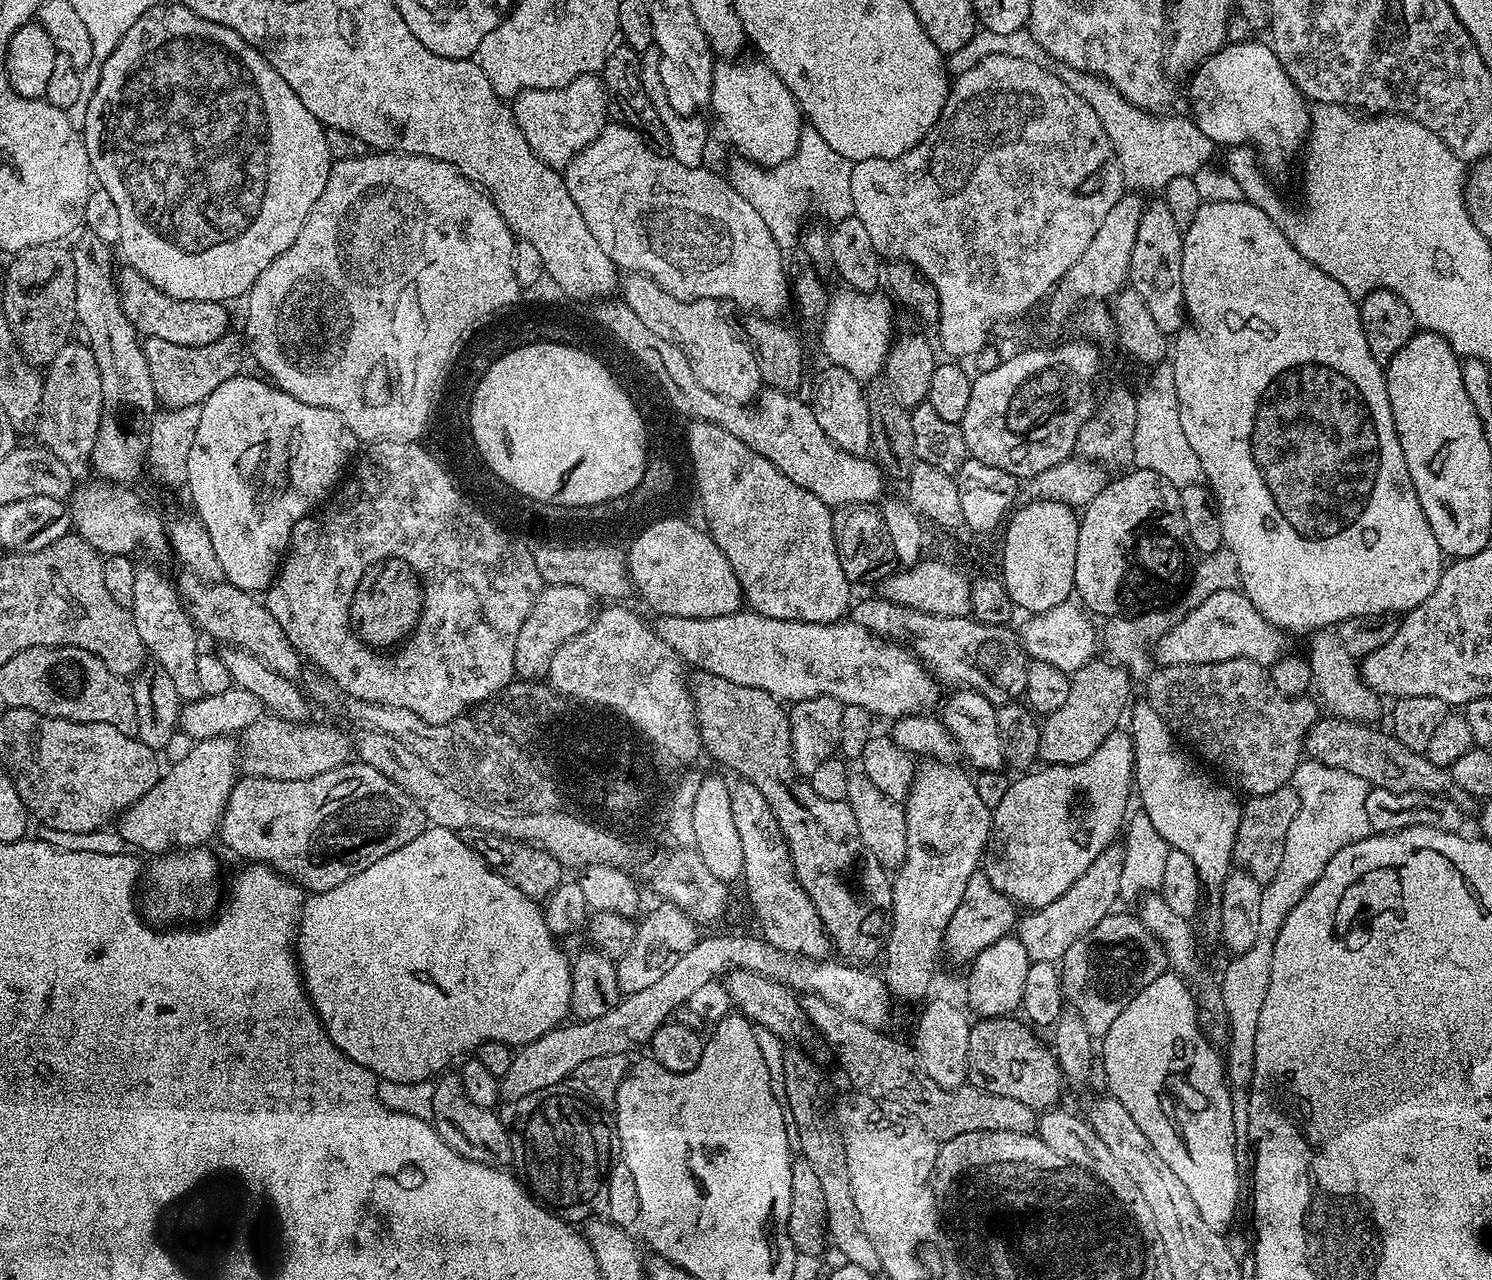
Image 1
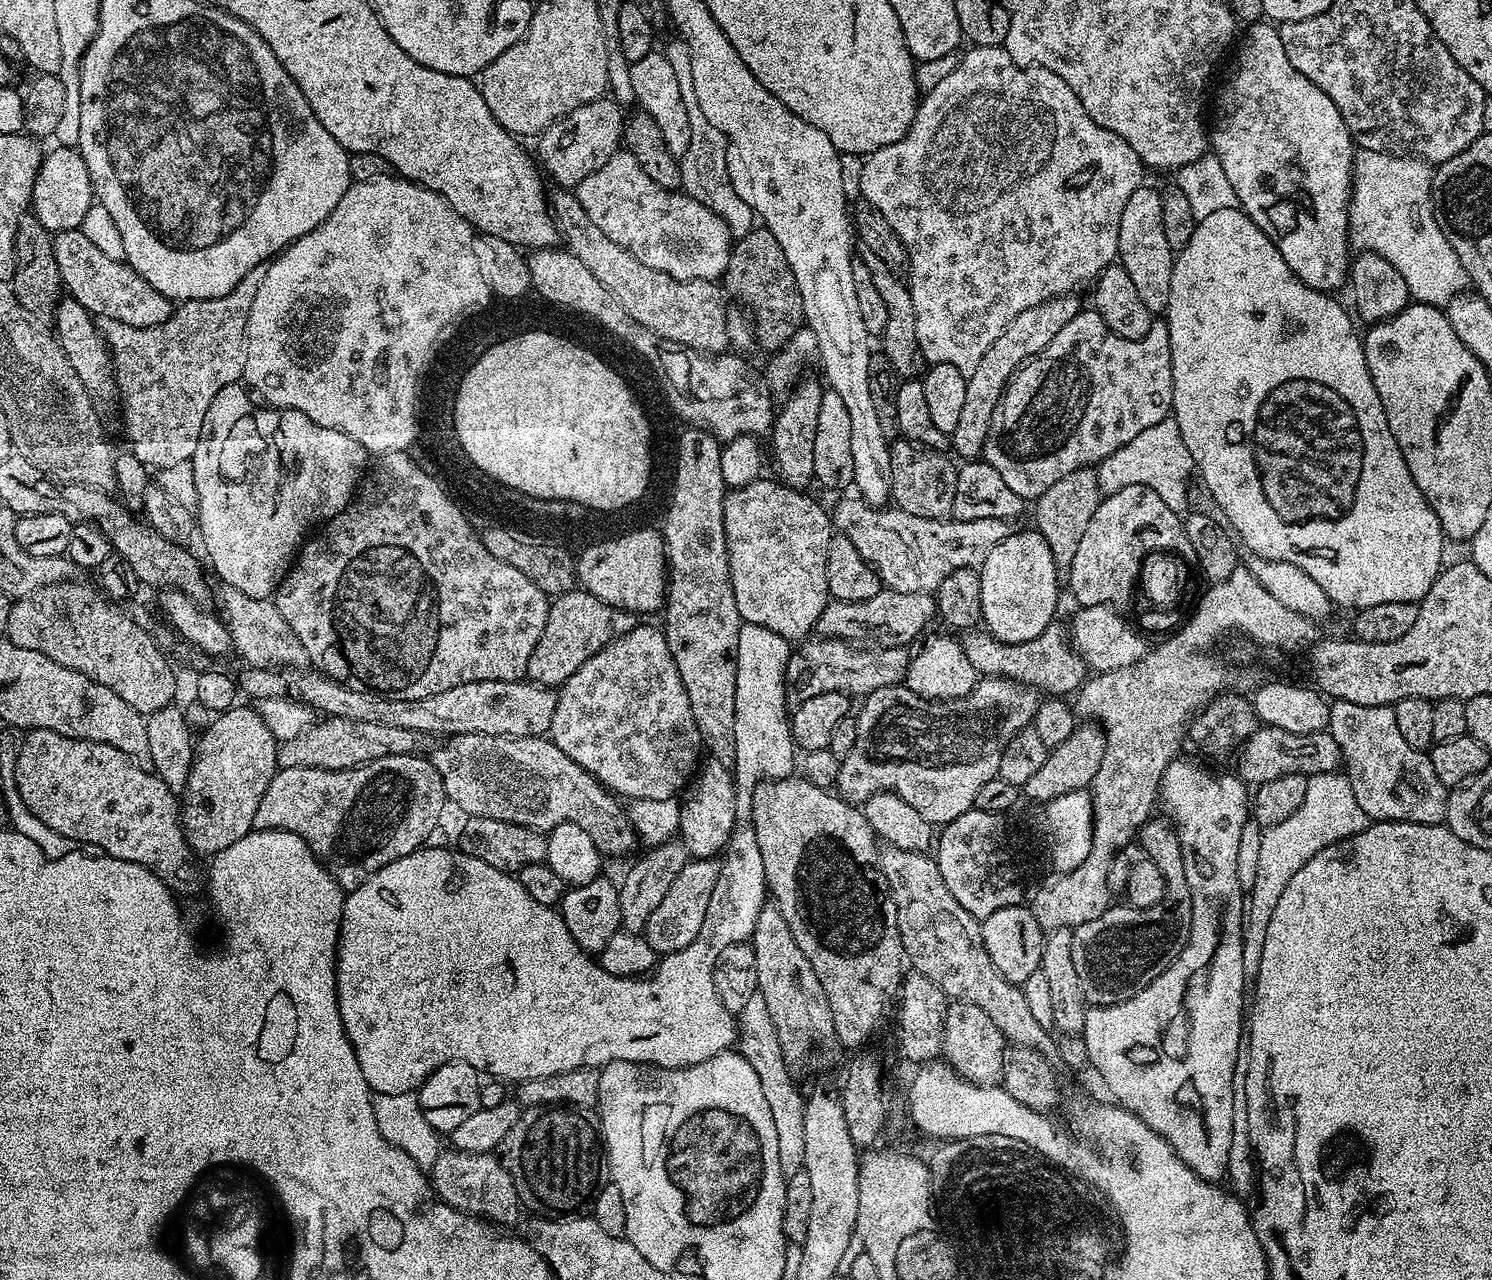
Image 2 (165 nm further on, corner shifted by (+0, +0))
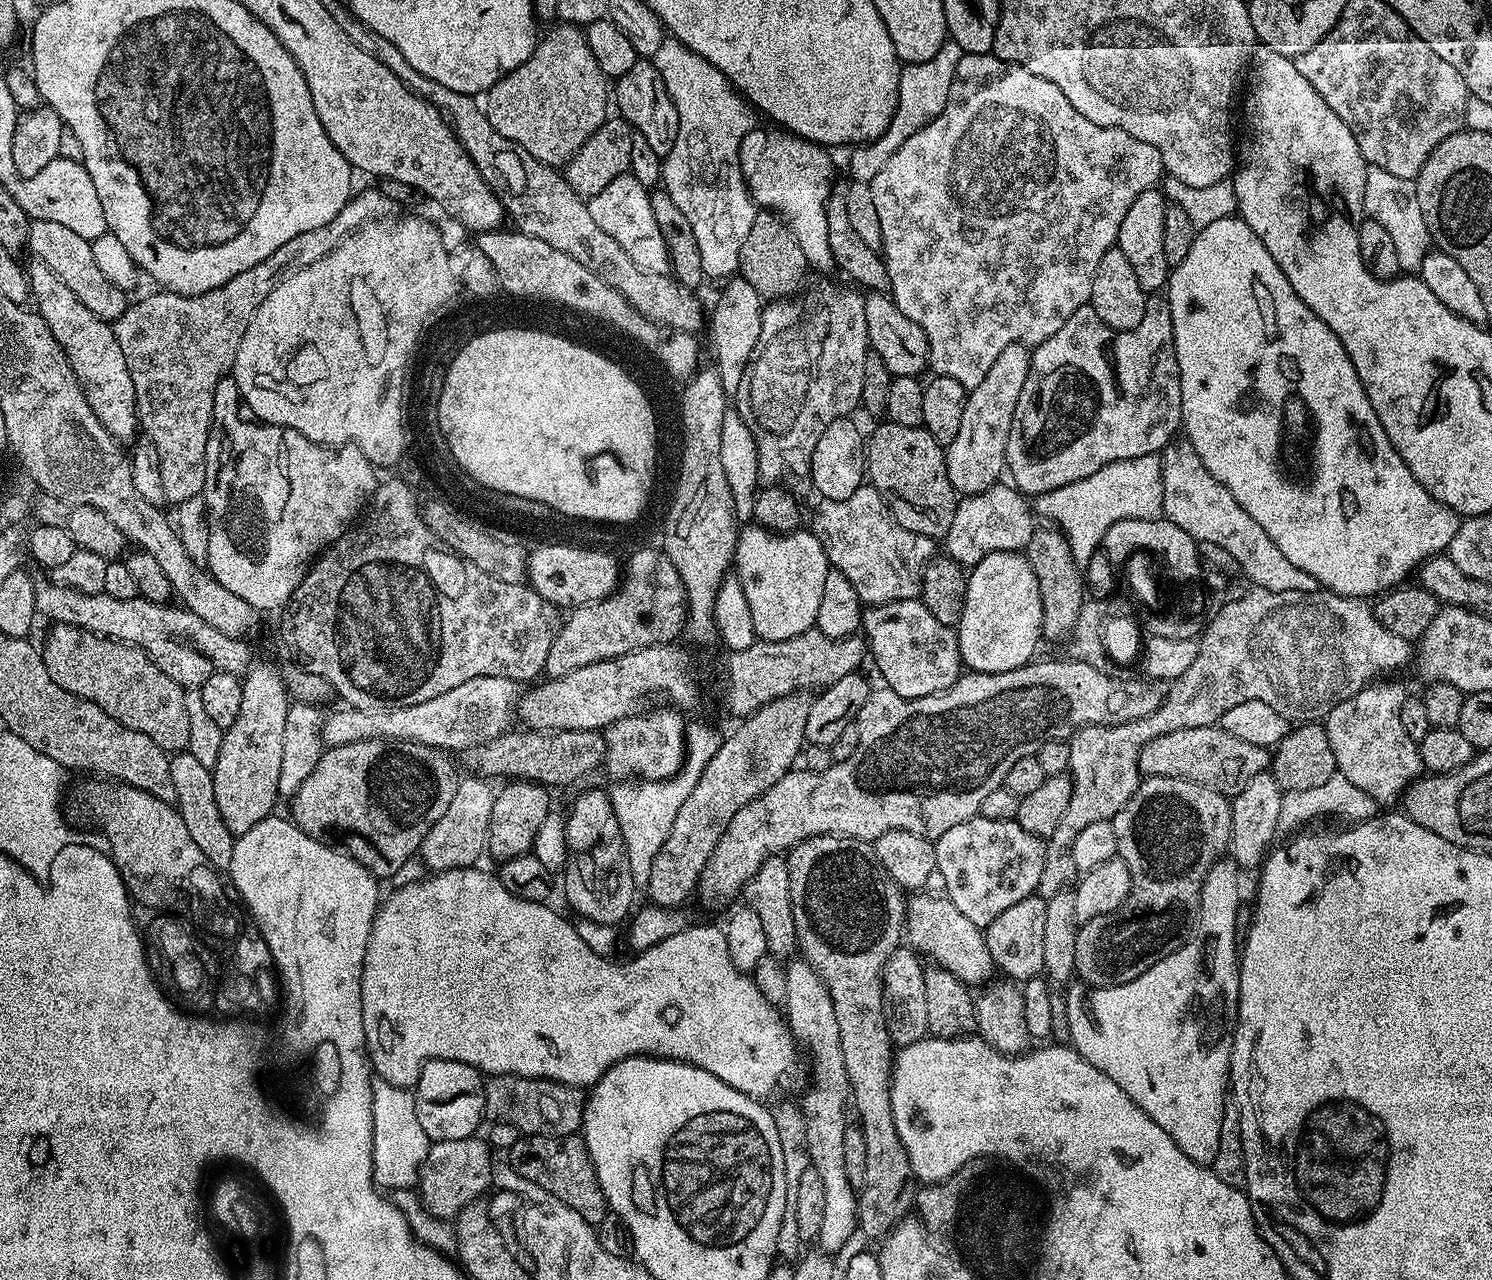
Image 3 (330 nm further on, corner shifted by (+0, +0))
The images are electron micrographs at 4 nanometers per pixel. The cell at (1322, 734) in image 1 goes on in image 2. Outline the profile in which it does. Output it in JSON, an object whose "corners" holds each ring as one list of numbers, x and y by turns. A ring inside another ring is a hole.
{"corners":[[1267,726,1257,727,1255,734,1240,745,1236,758,1235,775,1248,786,1274,782,1274,778,1282,778,1286,774,1302,774,1307,777,1326,774,1337,771,1342,764,1340,747,1338,742,1334,742,1331,732,1325,730,1314,734,1290,734,1290,730]]}

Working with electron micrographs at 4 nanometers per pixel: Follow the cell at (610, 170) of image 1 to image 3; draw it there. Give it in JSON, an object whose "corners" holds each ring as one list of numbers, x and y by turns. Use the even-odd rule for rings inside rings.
{"corners":[[625,174,614,178,610,186,606,186,598,194,587,201,590,218,642,266,642,270,650,270,654,274,669,274,672,259,666,250,666,238,662,238,662,230,658,230,658,221,654,218,654,206,650,206,650,192,638,178]]}

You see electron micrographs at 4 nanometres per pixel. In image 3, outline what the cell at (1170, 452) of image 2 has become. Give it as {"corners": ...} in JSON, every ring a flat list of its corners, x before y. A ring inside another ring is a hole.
{"corners":[[1143,456,1142,458,1130,458,1129,460,1119,460,1110,462,1102,466,1102,470,1094,470,1090,478,1082,478,1078,482,1070,482,1058,490,1050,490,1035,497,1034,512,1037,517,1045,516,1045,521,1051,522,1055,527,1068,537,1070,550,1076,556,1077,564,1087,565,1088,559,1097,552,1104,542,1106,530,1114,526,1114,522,1119,520,1133,520,1142,518,1143,520,1159,520,1164,515,1162,506,1162,466,1160,456]]}

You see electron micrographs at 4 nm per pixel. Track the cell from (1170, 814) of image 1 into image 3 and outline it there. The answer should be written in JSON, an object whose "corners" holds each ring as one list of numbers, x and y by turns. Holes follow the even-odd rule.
{"corners":[[1230,858,1217,860,1202,882,1200,909,1196,915,1196,926,1192,929,1192,933,1190,933,1181,948,1174,950,1170,954,1166,954,1166,958,1154,962,1154,966,1150,966,1150,970,1146,970,1146,974,1138,974,1138,978,1134,978,1122,986,1093,988,1083,982,1073,983,1067,989,1069,992,1068,997,1064,1000,1064,1012,1062,1008,1063,1019,1064,1016,1068,1019,1068,1036,1072,1039,1069,1041,1071,1047,1076,1049,1077,1054,1082,1058,1086,1058,1086,1062,1090,1062,1090,1066,1102,1070,1102,1074,1106,1074,1106,1078,1110,1078,1110,1082,1118,1082,1118,1086,1122,1086,1122,1090,1126,1090,1126,1094,1130,1094,1130,1098,1134,1103,1143,1112,1150,1114,1150,1118,1154,1118,1154,1122,1158,1122,1158,1126,1162,1126,1162,1130,1166,1130,1166,1134,1170,1134,1170,1138,1174,1138,1177,1146,1190,1159,1205,1166,1211,1166,1214,1162,1214,1154,1218,1154,1218,1138,1222,1138,1224,1101,1230,1092,1232,1033,1236,1023,1236,1007,1238,1006,1238,998,1240,997,1238,932,1236,936,1236,919,1240,916,1240,876,1242,876,1241,869,1237,868,1236,863]]}

